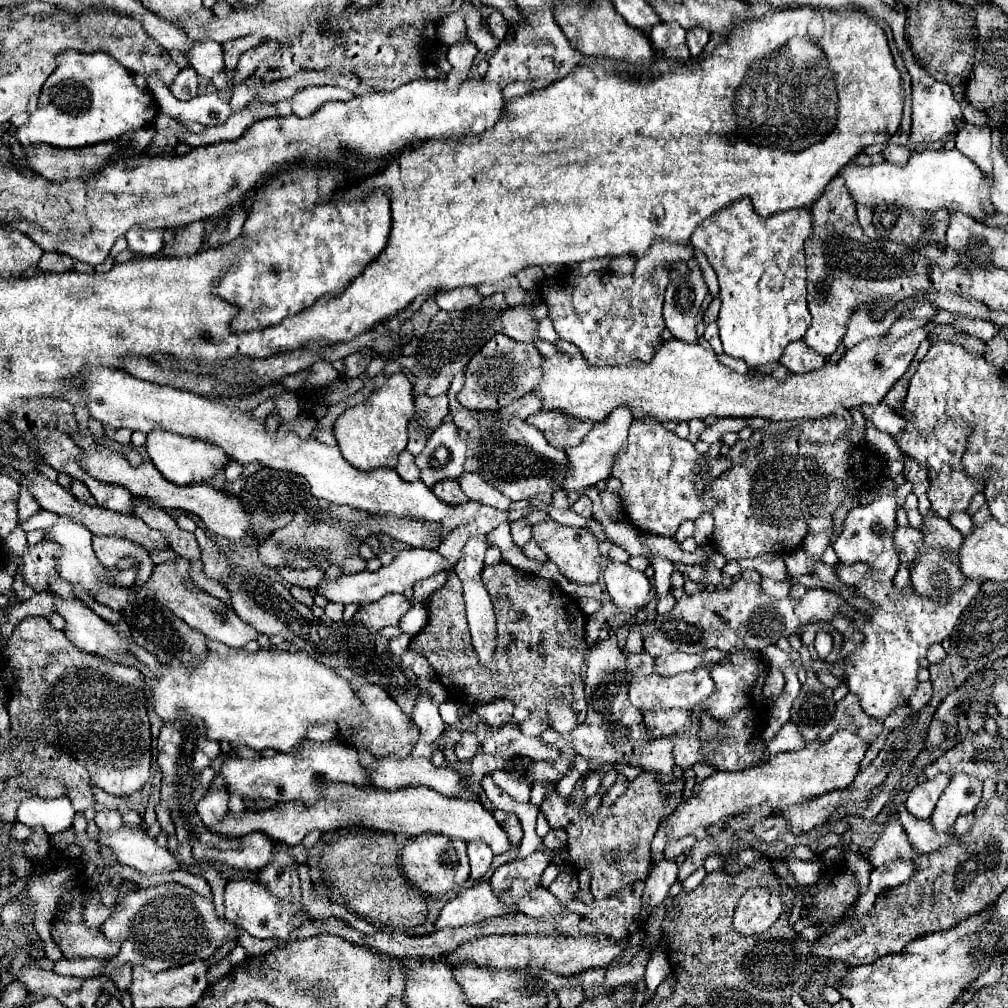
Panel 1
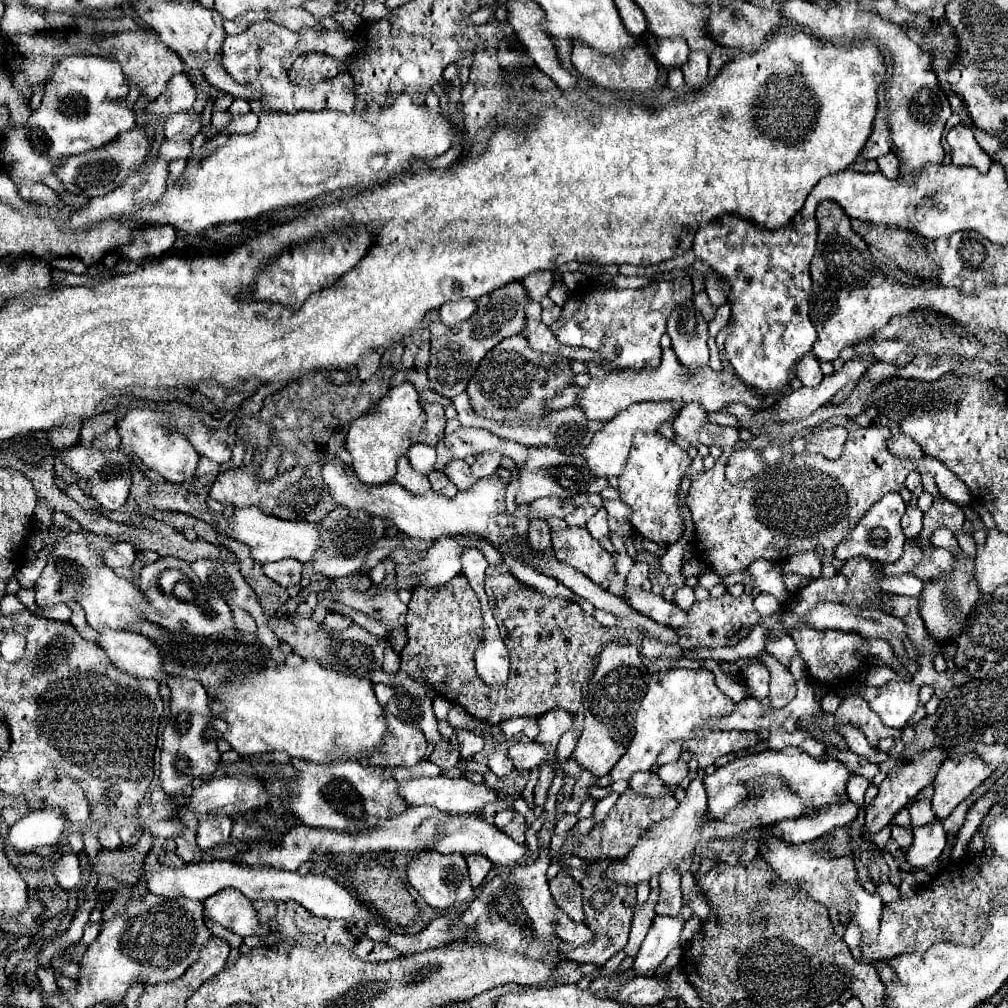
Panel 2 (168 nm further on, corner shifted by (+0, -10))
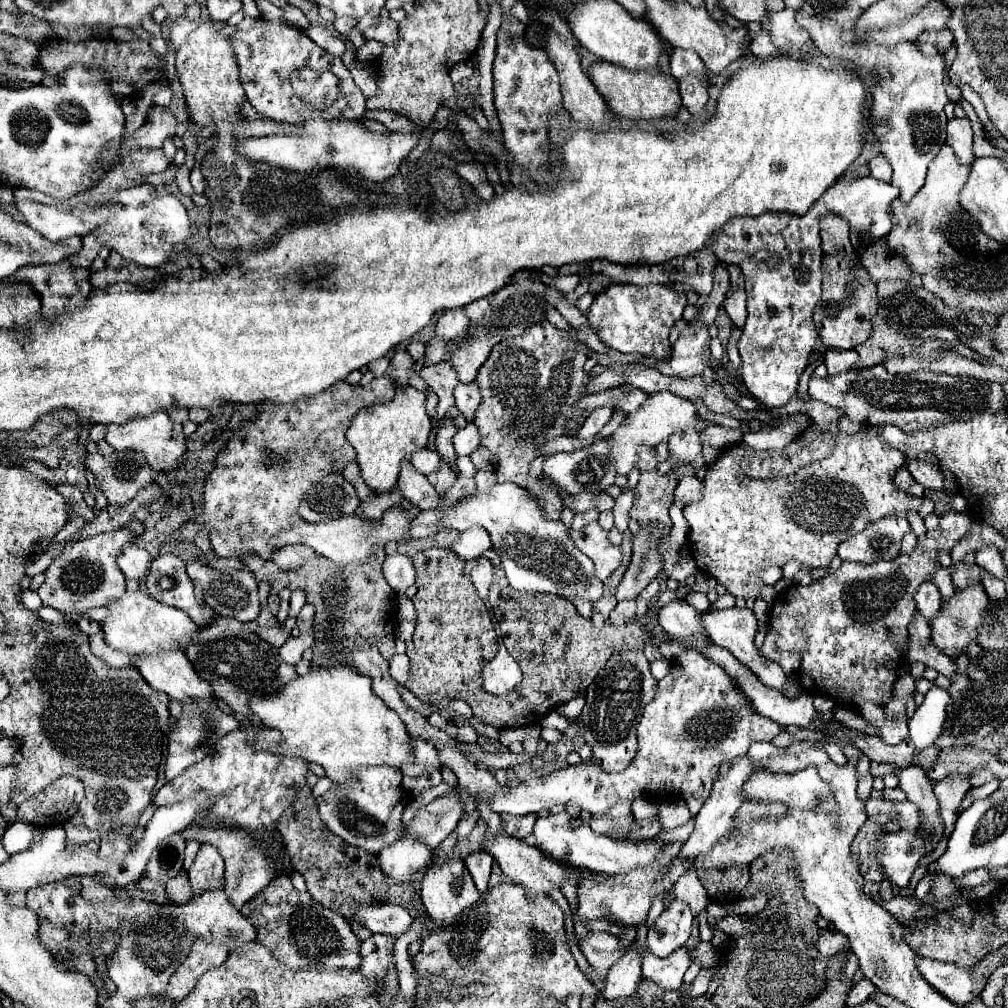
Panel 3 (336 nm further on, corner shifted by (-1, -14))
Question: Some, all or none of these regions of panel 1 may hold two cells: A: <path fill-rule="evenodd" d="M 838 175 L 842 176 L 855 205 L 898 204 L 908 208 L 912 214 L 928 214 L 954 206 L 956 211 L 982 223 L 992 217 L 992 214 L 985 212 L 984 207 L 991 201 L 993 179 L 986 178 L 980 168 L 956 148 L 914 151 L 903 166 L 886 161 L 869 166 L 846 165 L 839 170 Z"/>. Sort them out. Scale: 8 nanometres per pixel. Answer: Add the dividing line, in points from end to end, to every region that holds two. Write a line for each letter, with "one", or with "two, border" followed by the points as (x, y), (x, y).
A: one

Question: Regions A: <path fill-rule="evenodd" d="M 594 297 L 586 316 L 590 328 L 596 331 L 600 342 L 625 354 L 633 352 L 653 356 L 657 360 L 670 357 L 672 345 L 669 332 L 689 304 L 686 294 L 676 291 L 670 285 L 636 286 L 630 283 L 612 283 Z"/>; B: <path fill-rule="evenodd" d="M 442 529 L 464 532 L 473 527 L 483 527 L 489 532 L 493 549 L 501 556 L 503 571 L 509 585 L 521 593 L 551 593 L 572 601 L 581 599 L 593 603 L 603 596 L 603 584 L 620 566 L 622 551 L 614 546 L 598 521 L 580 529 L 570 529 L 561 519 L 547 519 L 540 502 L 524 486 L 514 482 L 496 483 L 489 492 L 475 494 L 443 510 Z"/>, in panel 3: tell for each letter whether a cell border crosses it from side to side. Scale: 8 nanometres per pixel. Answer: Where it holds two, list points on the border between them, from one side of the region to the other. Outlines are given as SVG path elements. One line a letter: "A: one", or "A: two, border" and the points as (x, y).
A: one
B: two, border (570, 529), (569, 534), (573, 543), (593, 563), (595, 575), (603, 581)

